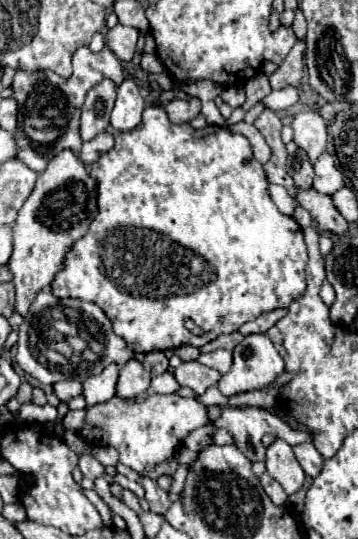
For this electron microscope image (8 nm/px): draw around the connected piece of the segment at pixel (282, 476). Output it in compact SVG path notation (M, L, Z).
M276 438L266 452L266 470L268 474L282 484L286 494L294 494L302 488L304 482L304 470L298 464L292 446L284 442L282 438Z

